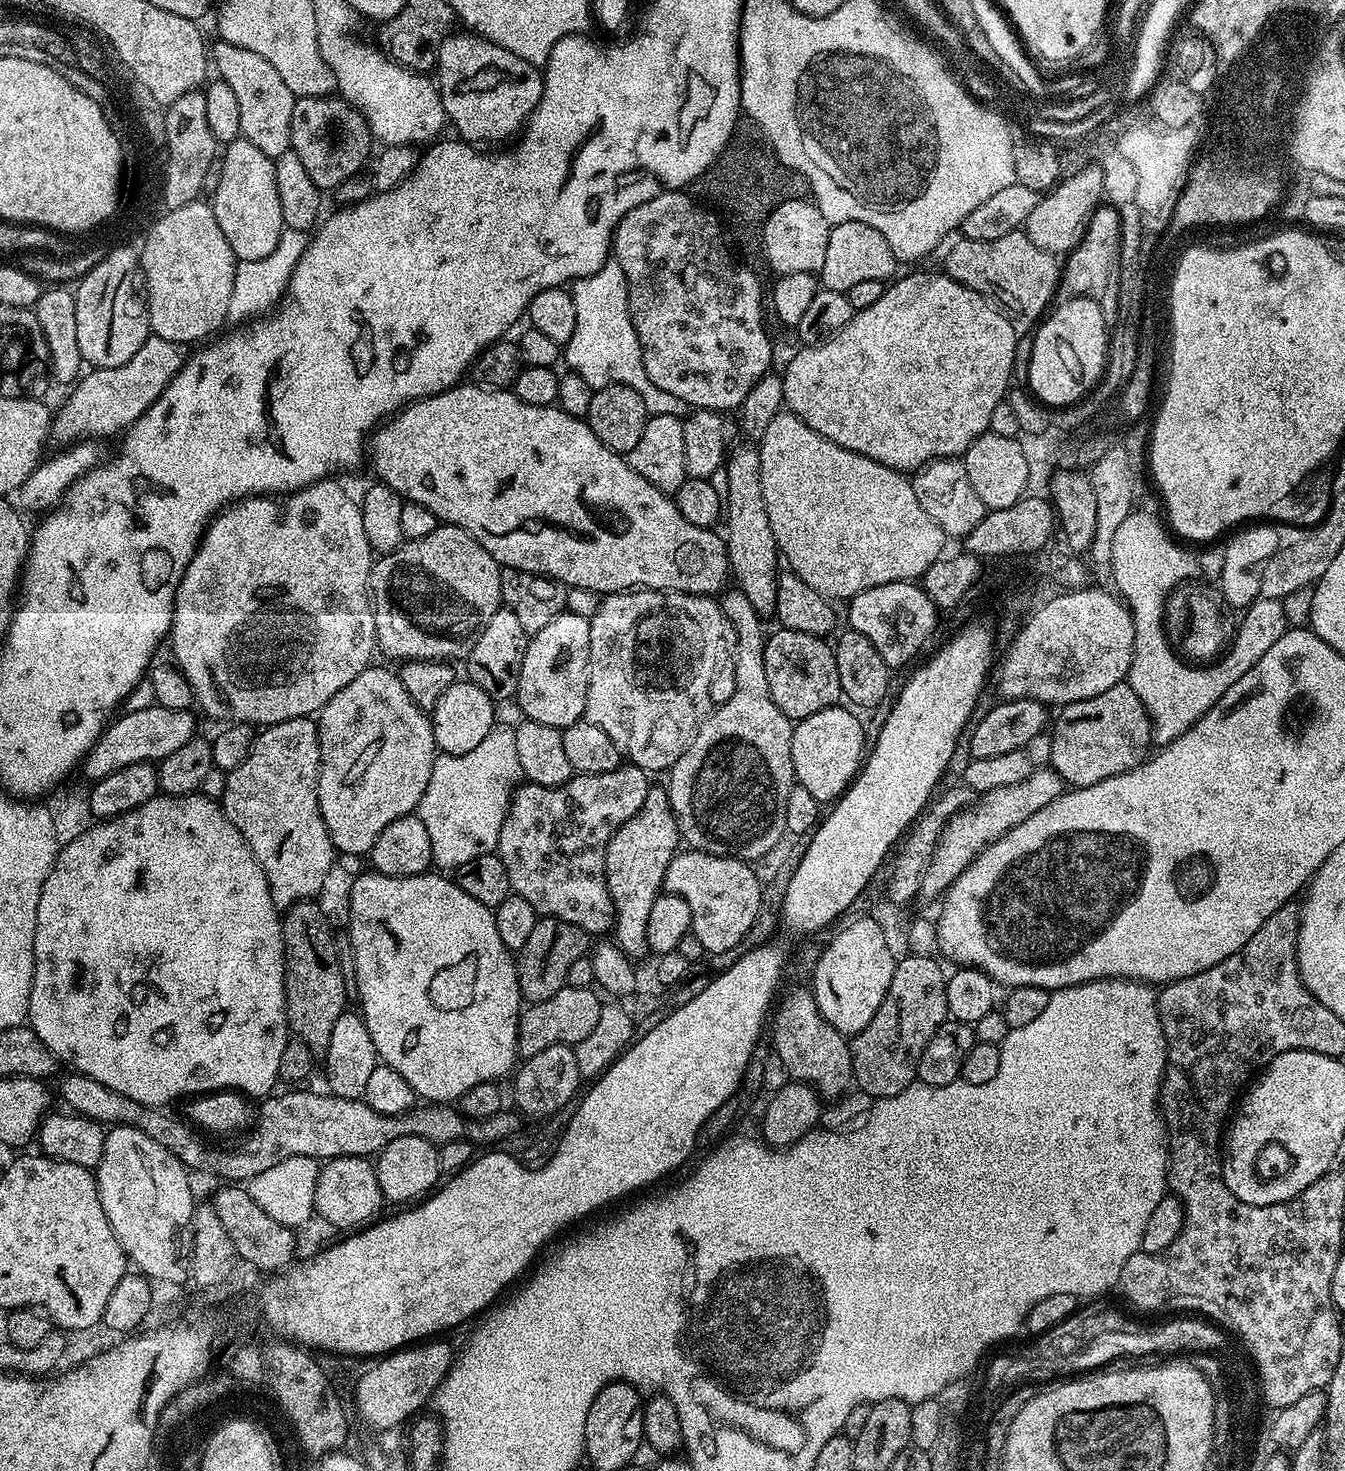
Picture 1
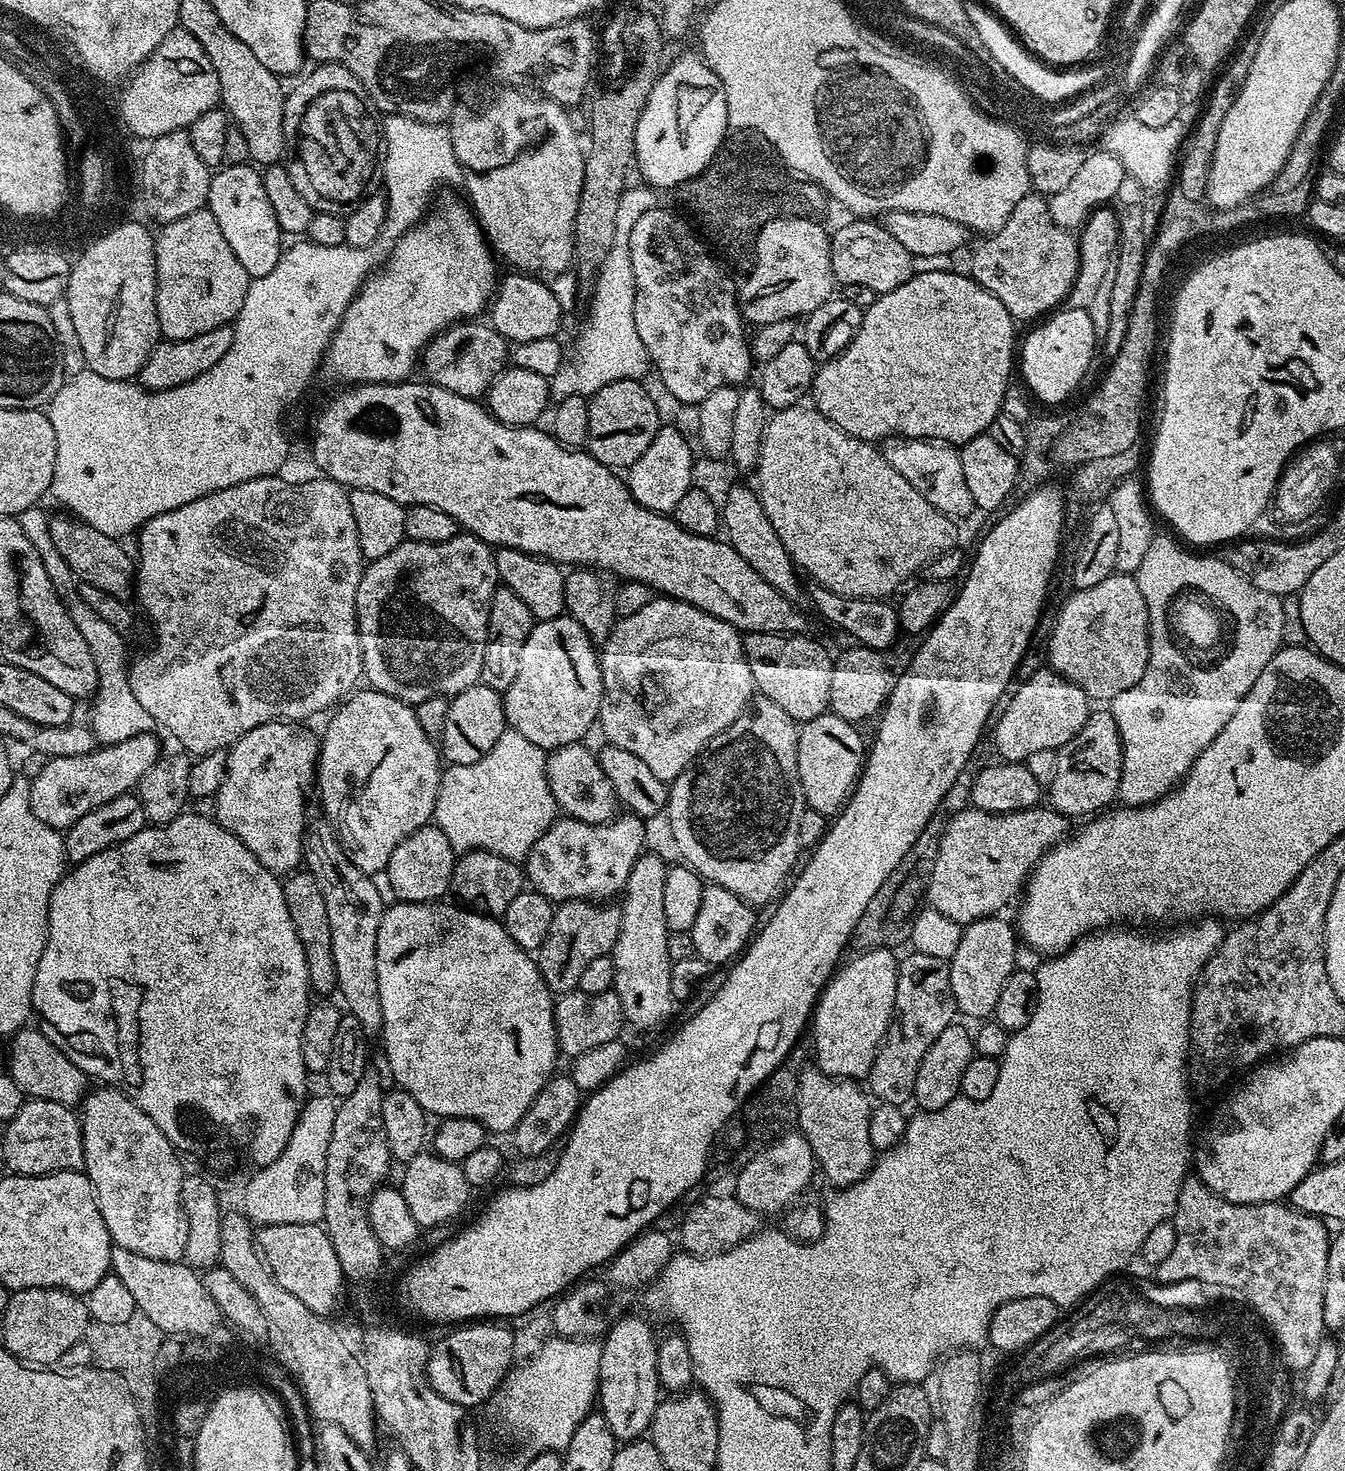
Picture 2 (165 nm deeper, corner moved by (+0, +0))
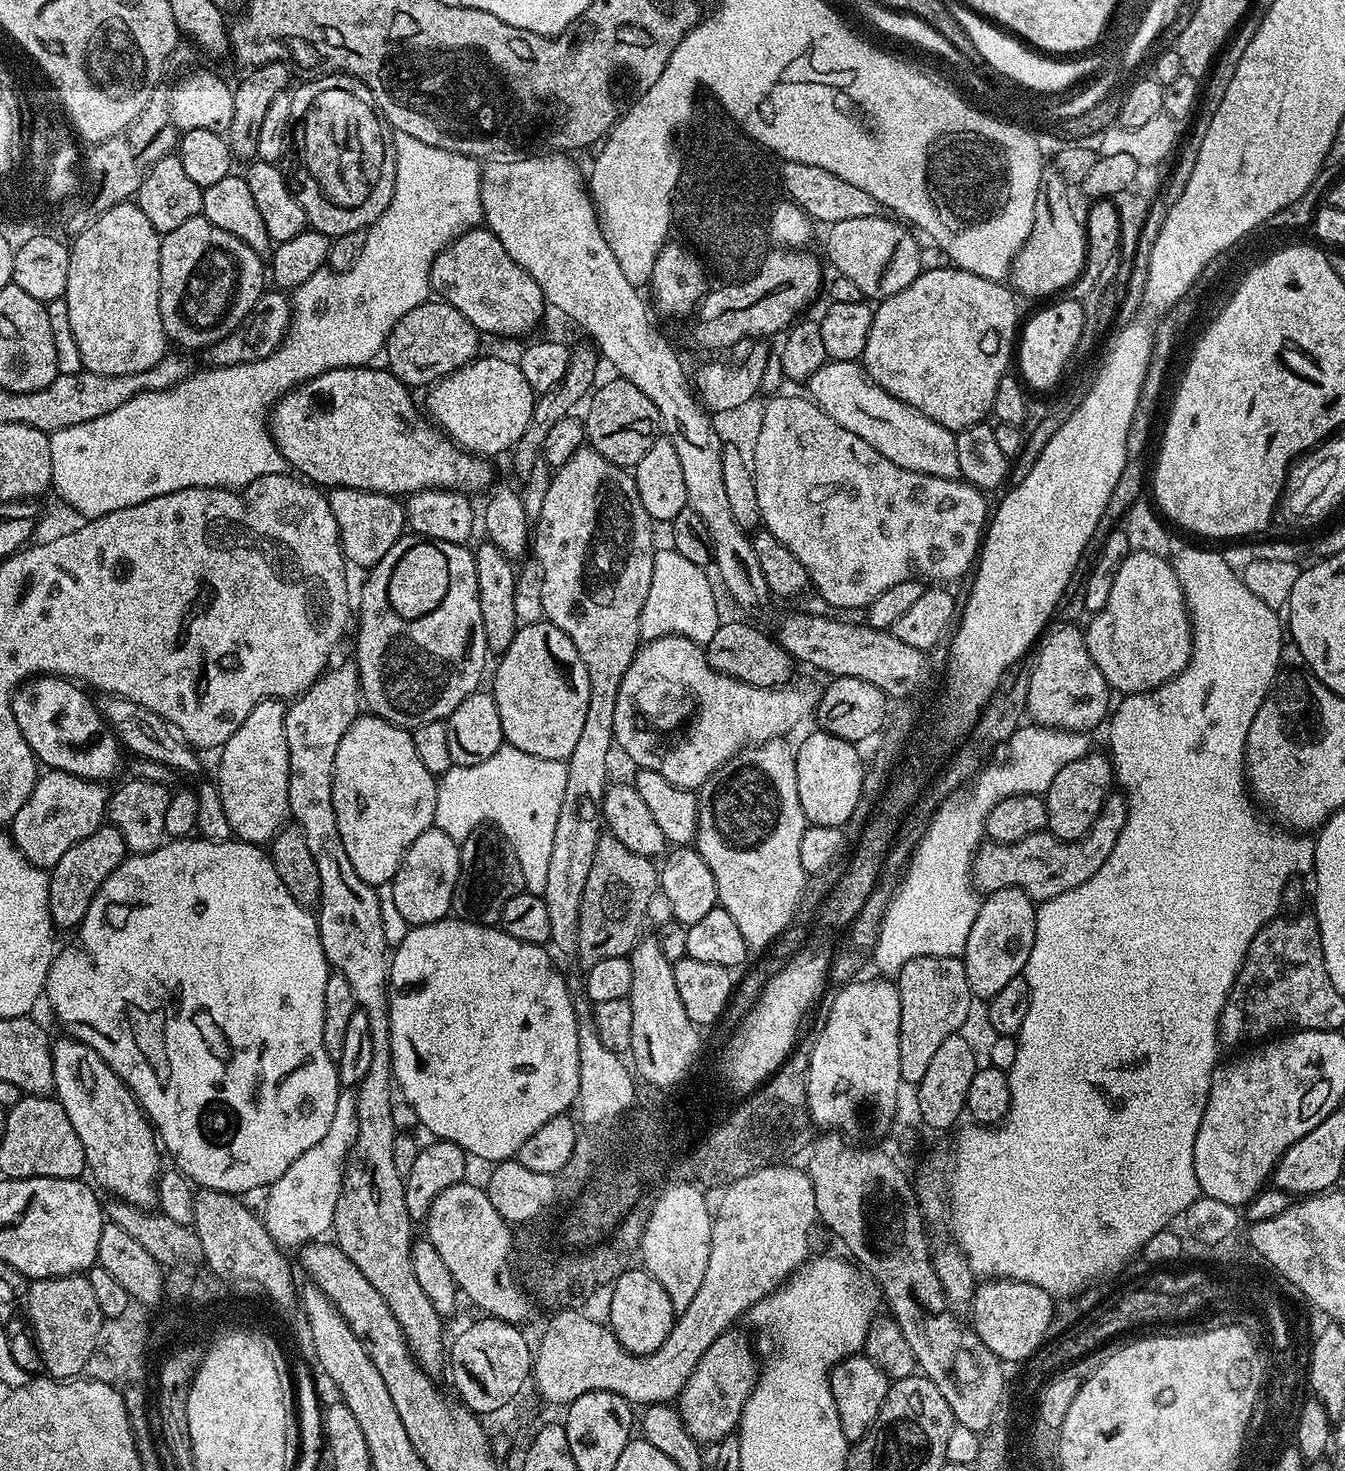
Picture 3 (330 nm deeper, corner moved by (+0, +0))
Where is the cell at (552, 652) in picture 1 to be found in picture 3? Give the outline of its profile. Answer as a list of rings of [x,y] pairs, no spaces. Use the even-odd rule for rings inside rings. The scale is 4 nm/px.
[[[540,618],[537,624],[521,623],[517,627],[514,642],[510,642],[499,660],[490,691],[498,706],[498,718],[502,718],[505,741],[522,750],[522,754],[534,754],[534,758],[567,761],[568,756],[574,754],[574,745],[582,735],[582,726],[586,723],[586,702],[590,702],[590,678],[582,658],[578,658],[578,650],[574,650],[574,642],[570,642],[558,626]]]

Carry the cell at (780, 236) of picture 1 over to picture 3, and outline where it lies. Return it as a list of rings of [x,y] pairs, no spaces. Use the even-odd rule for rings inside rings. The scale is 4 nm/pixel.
[[[777,247],[775,250],[776,252],[772,252],[769,254],[768,257],[761,259],[759,261],[758,267],[755,272],[752,273],[751,276],[748,277],[747,280],[741,280],[739,282],[724,282],[721,283],[721,288],[717,290],[717,292],[709,291],[707,295],[705,295],[704,299],[700,301],[698,305],[698,317],[700,316],[700,320],[693,319],[691,321],[692,324],[692,340],[694,343],[697,344],[698,347],[704,348],[717,348],[717,350],[723,350],[731,346],[732,343],[737,342],[738,339],[742,338],[768,338],[764,336],[772,336],[775,332],[783,333],[785,329],[789,326],[795,324],[798,320],[798,317],[801,314],[807,313],[804,312],[808,308],[808,303],[811,302],[812,299],[815,298],[816,295],[821,295],[822,292],[822,285],[825,283],[826,275],[824,276],[824,272],[820,269],[820,260],[816,256],[811,256],[808,253],[808,250],[789,250],[787,248]]]

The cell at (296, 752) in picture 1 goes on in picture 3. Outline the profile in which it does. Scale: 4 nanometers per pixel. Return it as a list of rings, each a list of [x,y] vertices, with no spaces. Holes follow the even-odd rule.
[[[269,698],[258,702],[254,706],[254,710],[250,710],[250,714],[246,714],[246,718],[242,722],[242,726],[238,726],[235,734],[228,739],[219,749],[220,755],[220,780],[218,779],[218,787],[220,790],[220,797],[222,798],[222,810],[226,810],[226,818],[232,827],[232,834],[235,839],[245,840],[248,844],[259,844],[261,846],[267,845],[272,839],[279,834],[281,828],[289,823],[290,813],[288,811],[288,775],[290,774],[290,754],[288,753],[288,743],[286,742],[286,726],[284,719],[288,713],[285,701],[275,698]]]

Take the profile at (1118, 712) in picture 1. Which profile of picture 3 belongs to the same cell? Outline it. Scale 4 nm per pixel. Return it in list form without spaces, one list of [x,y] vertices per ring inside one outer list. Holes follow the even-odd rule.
[[[1088,752],[1085,756],[1076,756],[1064,765],[1057,767],[1052,774],[1052,781],[1047,792],[1043,793],[1046,814],[1048,815],[1047,831],[1060,840],[1081,840],[1092,828],[1093,822],[1104,811],[1104,802],[1114,788],[1114,764],[1100,752]]]

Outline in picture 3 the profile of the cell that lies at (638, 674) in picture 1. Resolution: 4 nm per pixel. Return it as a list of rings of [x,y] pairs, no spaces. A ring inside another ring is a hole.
[[[663,636],[657,640],[649,640],[641,643],[636,650],[636,657],[630,662],[630,668],[626,670],[626,676],[622,678],[622,686],[618,686],[618,703],[614,705],[614,744],[617,749],[620,748],[636,763],[637,769],[645,768],[646,770],[654,770],[660,772],[662,778],[666,778],[666,782],[670,782],[679,788],[687,788],[689,790],[699,790],[708,779],[713,776],[719,768],[728,760],[733,760],[737,754],[743,752],[746,748],[753,748],[755,744],[761,744],[767,740],[778,740],[787,737],[788,731],[799,722],[803,716],[811,717],[816,711],[817,704],[820,703],[821,685],[818,683],[811,684],[808,680],[797,679],[791,685],[792,696],[788,690],[769,690],[767,688],[755,688],[746,682],[736,680],[733,676],[722,676],[715,672],[710,666],[705,649],[699,644],[690,642],[681,636]]]

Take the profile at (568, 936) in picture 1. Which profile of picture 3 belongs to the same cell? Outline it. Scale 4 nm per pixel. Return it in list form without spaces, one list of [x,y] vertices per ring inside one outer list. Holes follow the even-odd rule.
[[[601,835],[598,846],[594,850],[594,866],[590,866],[590,875],[586,877],[586,890],[582,890],[582,906],[578,914],[576,956],[585,969],[594,966],[594,962],[602,962],[602,958],[628,956],[631,953],[641,939],[640,927],[644,924],[644,915],[652,904],[652,895],[657,895],[657,892],[657,865],[647,856],[634,854],[634,850],[626,850],[626,846],[622,846],[622,842],[618,842],[616,836]]]

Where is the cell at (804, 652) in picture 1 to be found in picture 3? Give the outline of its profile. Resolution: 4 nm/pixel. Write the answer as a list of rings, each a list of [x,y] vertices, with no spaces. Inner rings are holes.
[[[740,620],[721,623],[718,634],[714,634],[706,646],[706,655],[715,672],[722,676],[733,676],[755,688],[776,690],[793,679],[794,661],[783,645],[759,632],[754,625],[743,624]]]

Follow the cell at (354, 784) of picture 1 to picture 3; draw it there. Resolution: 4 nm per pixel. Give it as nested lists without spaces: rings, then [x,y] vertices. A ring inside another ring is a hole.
[[[361,714],[350,730],[342,734],[342,742],[338,742],[338,754],[334,754],[332,801],[338,834],[342,834],[342,846],[346,846],[346,854],[362,882],[373,886],[391,885],[414,838],[433,827],[437,783],[437,777],[432,776],[426,766],[422,766],[409,729],[386,722],[380,716]]]

